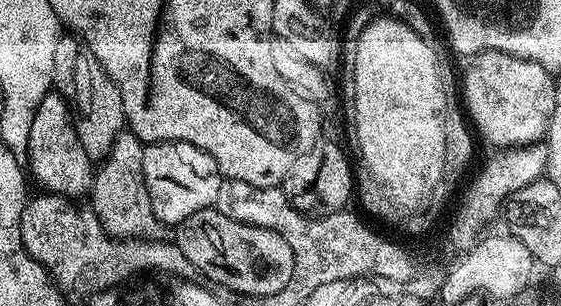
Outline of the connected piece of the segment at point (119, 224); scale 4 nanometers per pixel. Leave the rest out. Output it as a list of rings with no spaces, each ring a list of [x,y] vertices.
[[[122,132],[115,140],[111,152],[96,167],[91,191],[91,208],[113,238],[137,239],[143,242],[168,242],[170,227],[155,216],[151,208],[151,196],[147,196],[147,184],[143,180],[143,152],[145,146],[136,133]]]

